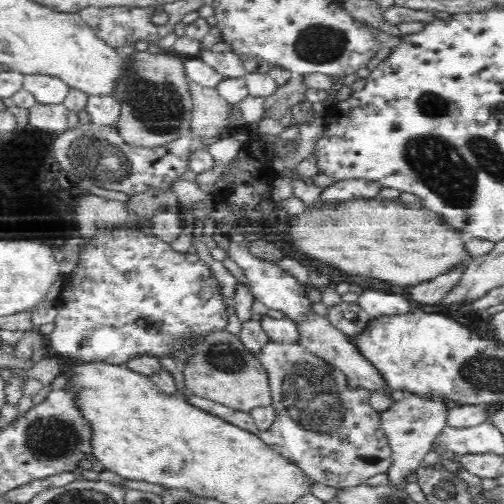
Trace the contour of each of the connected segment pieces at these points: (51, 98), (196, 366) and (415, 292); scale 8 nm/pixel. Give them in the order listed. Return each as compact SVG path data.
M32 71L24 75L23 87L34 94L38 103L56 104L63 102L71 86L56 75Z
M217 330L204 336L194 359L188 366L183 367L185 384L194 394L229 406L234 410L241 410L249 413L251 410L260 407L271 406L272 389L268 373L260 361L240 340L239 335L232 334L228 330Z
M462 264L449 274L442 274L440 277L411 286L407 288L408 296L405 295L405 297L413 306L416 304L424 304L424 306L436 304L443 297L443 294L460 280L464 268L466 266Z

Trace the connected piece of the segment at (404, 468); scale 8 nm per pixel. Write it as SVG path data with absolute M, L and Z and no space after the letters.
M405 391L402 400L393 401L387 410L381 413L382 429L386 433L391 448L391 461L388 475L392 483L404 485L408 474L424 462L424 456L432 450L435 436L447 425L448 397L446 395L422 395L422 393Z

